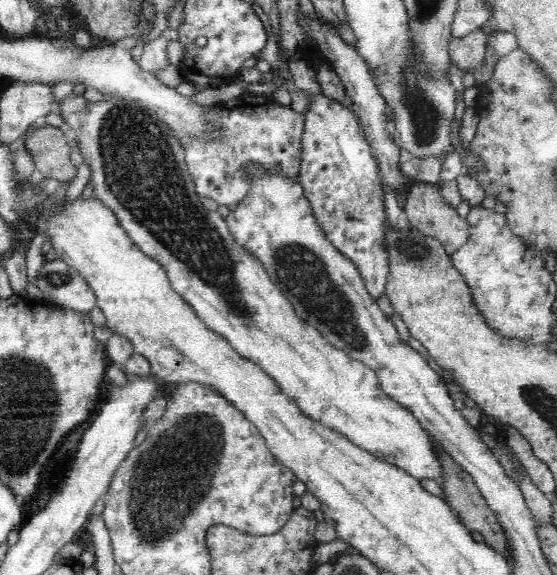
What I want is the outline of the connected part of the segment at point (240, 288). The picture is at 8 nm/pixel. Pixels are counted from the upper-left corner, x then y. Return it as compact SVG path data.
M72 92L72 96L66 98L66 102L62 104L60 115L62 115L62 119L64 119L64 122L74 133L73 140L78 145L84 163L90 166L91 174L89 181L94 187L94 197L102 200L116 213L116 216L120 219L120 225L128 231L130 238L144 253L151 255L152 258L155 258L156 261L164 265L172 288L180 293L180 295L196 309L196 313L199 314L200 319L202 319L210 329L215 330L218 334L228 339L228 342L234 347L234 350L238 351L244 358L252 361L253 364L258 365L266 374L269 374L271 380L278 385L280 392L291 397L294 404L302 411L305 417L325 426L326 429L330 429L333 433L340 434L342 437L345 437L346 440L352 442L352 445L367 450L382 462L394 465L397 469L403 470L405 473L416 478L416 480L432 480L439 484L446 480L446 469L444 469L444 465L442 465L442 461L440 461L438 451L436 451L436 446L434 446L434 441L431 439L429 432L424 430L420 421L410 411L405 409L401 404L394 402L386 392L384 392L380 384L380 379L373 370L370 370L365 364L351 359L343 350L328 344L326 339L316 328L311 327L307 321L300 318L296 314L293 304L285 294L282 294L282 291L270 281L268 273L264 271L264 267L261 266L253 256L250 256L245 249L241 249L233 241L227 222L220 213L204 207L201 200L198 199L198 195L196 195L194 181L190 178L188 172L184 149L182 149L182 145L180 145L180 141L178 141L178 136L174 130L170 129L152 112L145 112L145 109L142 109L138 103L120 103L111 98L104 98L103 100L90 103L83 95L77 96L74 92Z

